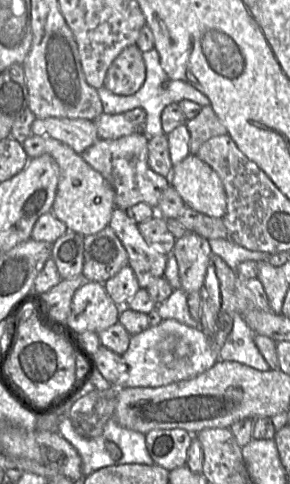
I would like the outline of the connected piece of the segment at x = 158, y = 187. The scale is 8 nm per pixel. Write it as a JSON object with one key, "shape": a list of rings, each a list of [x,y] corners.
{"shape":[[[141,131],[117,139],[98,139],[79,155],[110,183],[115,207],[123,210],[145,202],[156,209],[170,185],[169,178],[154,172],[148,165],[148,137]]]}

